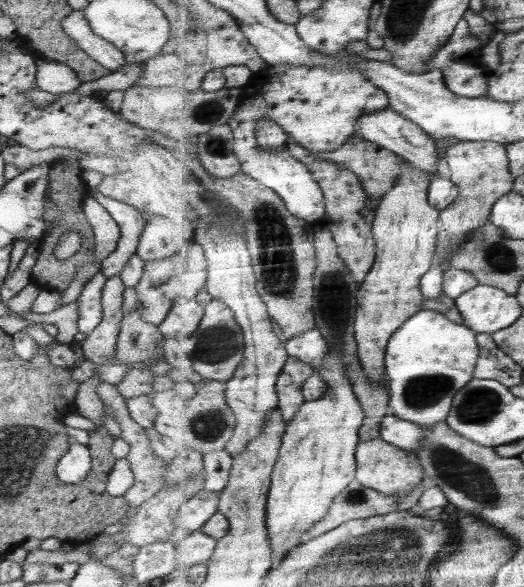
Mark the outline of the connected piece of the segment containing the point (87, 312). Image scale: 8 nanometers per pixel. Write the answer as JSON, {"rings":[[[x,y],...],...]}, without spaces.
{"rings":[[[99,272],[91,280],[87,281],[87,284],[80,292],[78,302],[80,302],[81,306],[81,329],[88,331],[102,321],[102,288],[106,280],[107,277]]]}

